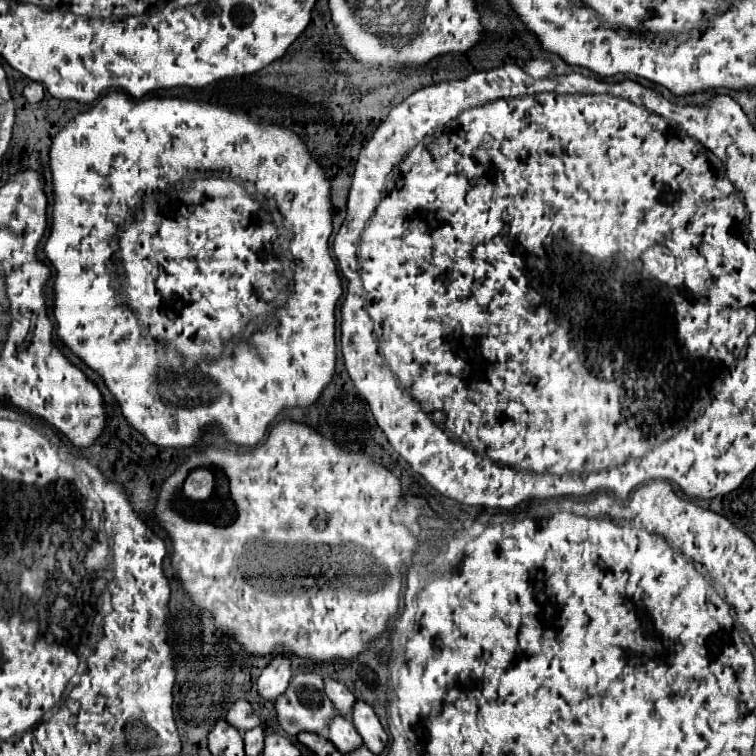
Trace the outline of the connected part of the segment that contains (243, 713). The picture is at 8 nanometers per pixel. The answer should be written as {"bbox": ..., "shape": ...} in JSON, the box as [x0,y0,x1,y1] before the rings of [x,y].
{"bbox":[226,699,260,731],"shape":[[[238,699],[236,703],[232,703],[232,707],[228,709],[228,715],[226,715],[226,721],[230,725],[234,725],[238,731],[248,731],[250,727],[260,725],[260,719],[254,713],[252,705],[244,699]]]}

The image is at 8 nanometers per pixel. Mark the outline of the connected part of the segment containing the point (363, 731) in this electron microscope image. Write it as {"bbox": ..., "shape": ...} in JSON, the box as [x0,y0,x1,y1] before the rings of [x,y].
{"bbox":[352,699,388,755],"shape":[[[358,699],[352,707],[352,721],[354,721],[354,727],[358,729],[358,733],[362,735],[366,747],[370,747],[370,751],[380,755],[388,741],[388,733],[380,725],[374,709],[368,703]]]}

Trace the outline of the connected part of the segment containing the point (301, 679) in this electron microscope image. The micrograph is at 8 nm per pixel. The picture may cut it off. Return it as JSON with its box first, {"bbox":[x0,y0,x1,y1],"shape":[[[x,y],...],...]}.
{"bbox":[274,673,334,737],"shape":[[[298,673],[290,679],[288,689],[274,701],[274,711],[280,727],[296,737],[300,731],[310,731],[310,733],[324,733],[326,723],[330,721],[330,715],[334,715],[334,705],[324,693],[324,683],[322,677],[316,673]]]}

